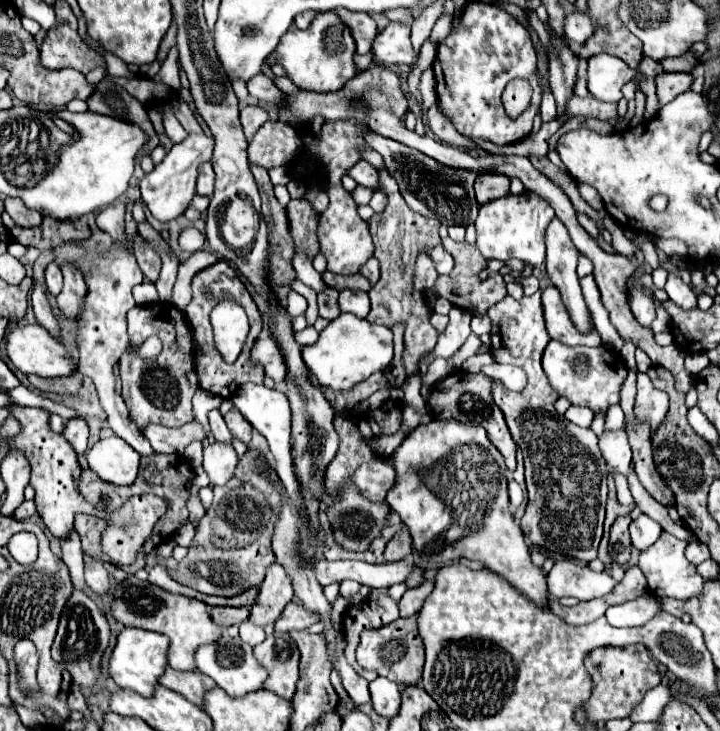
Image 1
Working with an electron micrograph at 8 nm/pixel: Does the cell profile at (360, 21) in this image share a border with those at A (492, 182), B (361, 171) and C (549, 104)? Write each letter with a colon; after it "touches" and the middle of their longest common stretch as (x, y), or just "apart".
A: apart
B: apart
C: apart

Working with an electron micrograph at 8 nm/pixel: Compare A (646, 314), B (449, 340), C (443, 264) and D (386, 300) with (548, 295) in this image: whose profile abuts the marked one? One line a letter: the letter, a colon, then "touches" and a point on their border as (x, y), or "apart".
A: apart
B: apart
C: apart
D: apart

